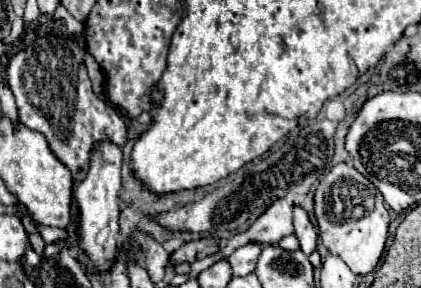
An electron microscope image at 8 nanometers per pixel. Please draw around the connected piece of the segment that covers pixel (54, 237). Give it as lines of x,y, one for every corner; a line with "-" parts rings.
38,225
38,231
40,231
40,235
44,237
44,241
46,243
54,243
54,241
64,241
66,237
68,237
68,231
66,229
56,229
56,227
40,227

